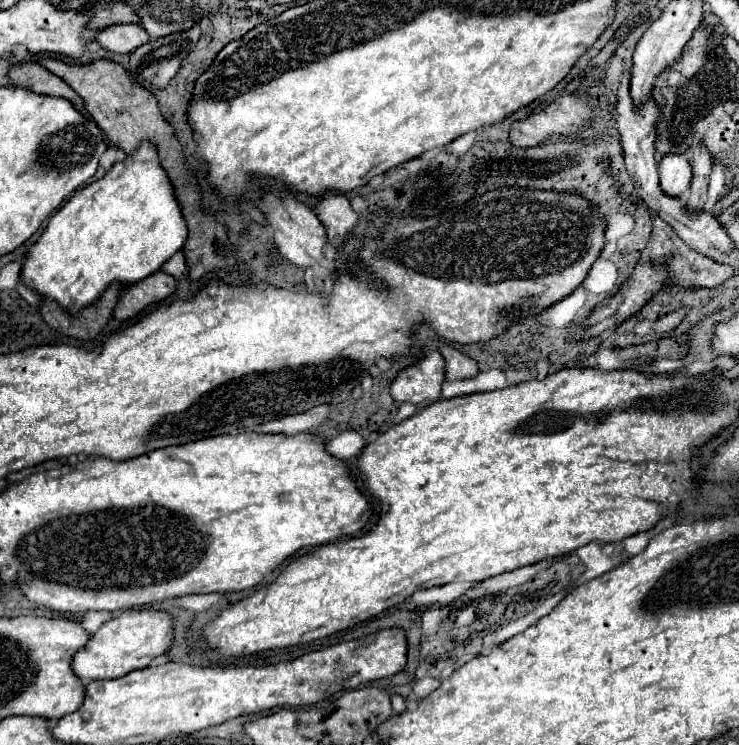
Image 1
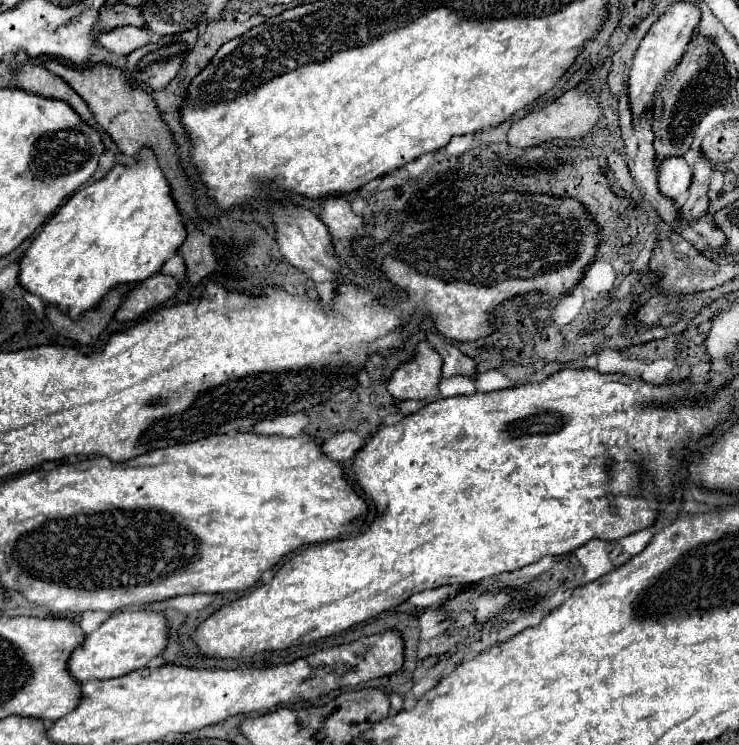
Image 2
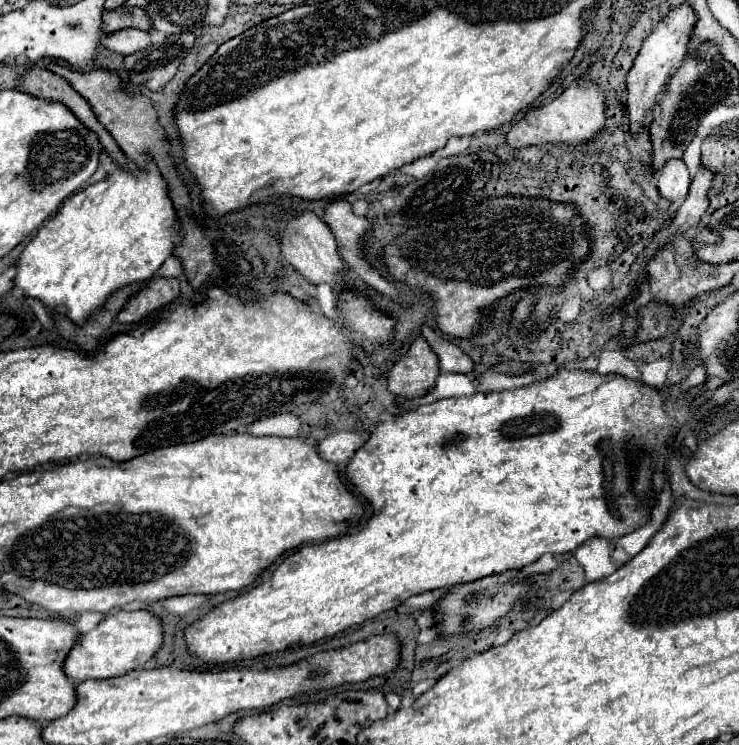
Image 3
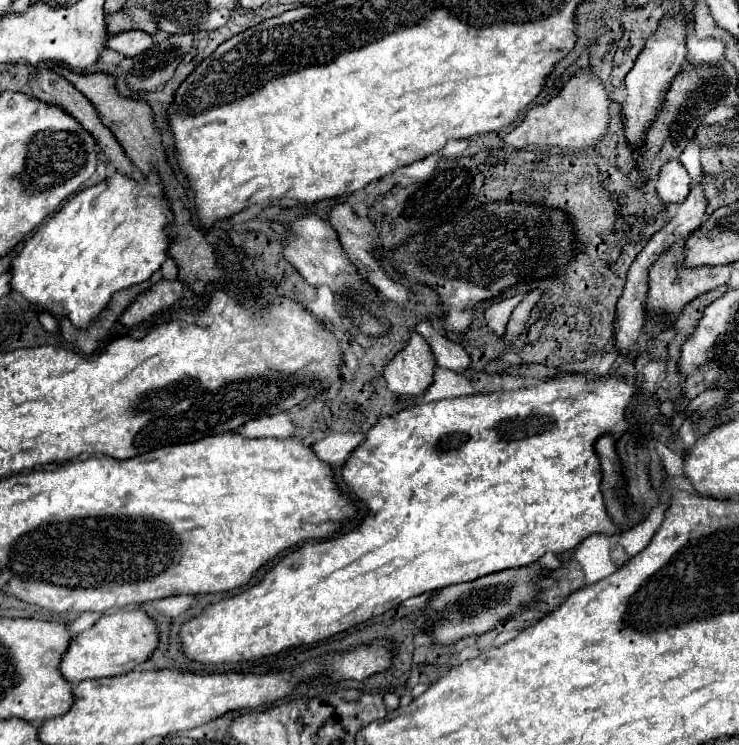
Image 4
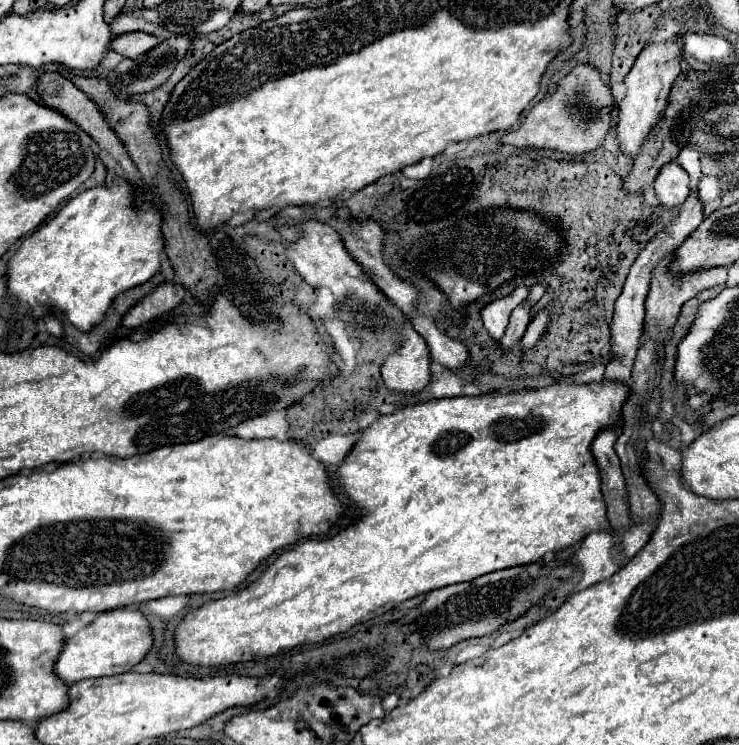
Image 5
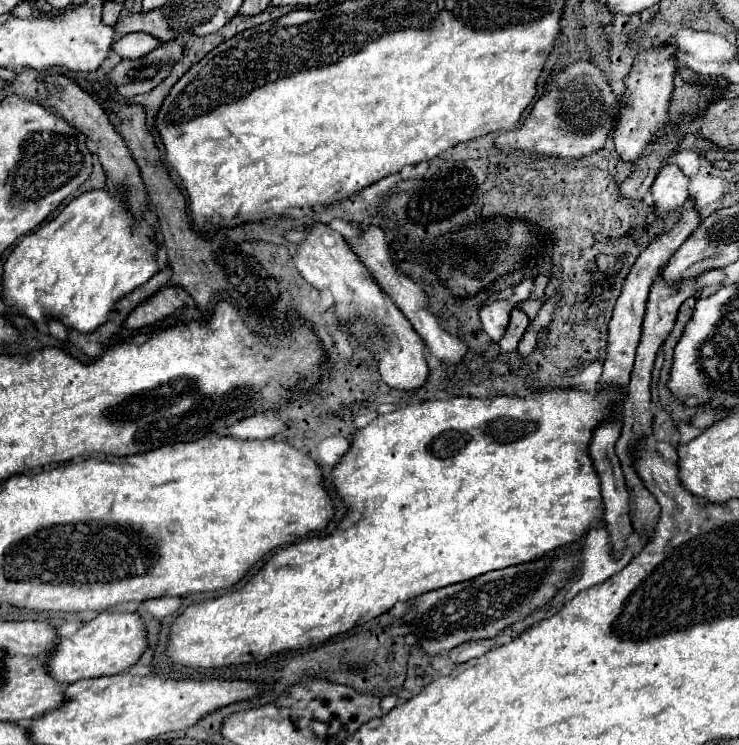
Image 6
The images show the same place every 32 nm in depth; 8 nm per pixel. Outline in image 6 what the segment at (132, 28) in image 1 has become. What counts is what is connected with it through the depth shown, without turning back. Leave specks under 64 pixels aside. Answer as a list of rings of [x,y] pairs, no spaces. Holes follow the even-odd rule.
[[[132,32],[132,34],[126,34],[126,36],[118,38],[112,44],[112,50],[116,54],[120,54],[122,58],[136,60],[136,58],[152,52],[152,48],[158,48],[158,46],[160,46],[160,40],[158,38],[148,36],[144,32]]]

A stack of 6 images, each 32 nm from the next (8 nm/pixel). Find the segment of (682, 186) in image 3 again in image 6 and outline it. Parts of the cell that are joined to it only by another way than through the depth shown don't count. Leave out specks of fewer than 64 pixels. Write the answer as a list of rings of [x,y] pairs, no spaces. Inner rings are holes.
[[[666,164],[652,184],[652,196],[658,214],[676,212],[688,200],[688,176],[676,164]]]

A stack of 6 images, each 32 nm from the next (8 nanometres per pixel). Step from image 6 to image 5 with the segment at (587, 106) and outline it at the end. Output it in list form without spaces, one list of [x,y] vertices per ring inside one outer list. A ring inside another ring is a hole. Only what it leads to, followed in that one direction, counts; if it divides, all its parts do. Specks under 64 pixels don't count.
[[[578,64],[568,76],[558,82],[554,94],[546,96],[538,102],[524,118],[524,122],[516,128],[506,132],[500,142],[510,144],[516,148],[544,148],[544,150],[558,150],[568,156],[580,156],[586,152],[596,150],[610,128],[610,112],[614,100],[606,84],[602,82],[596,68],[590,64]]]

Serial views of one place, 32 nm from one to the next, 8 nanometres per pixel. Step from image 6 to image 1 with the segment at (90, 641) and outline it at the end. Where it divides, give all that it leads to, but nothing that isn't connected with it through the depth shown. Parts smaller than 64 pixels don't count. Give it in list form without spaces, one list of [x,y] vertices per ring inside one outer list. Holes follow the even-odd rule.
[[[126,610],[118,618],[108,620],[88,644],[74,656],[72,668],[76,676],[84,682],[120,678],[132,670],[142,670],[172,646],[174,618],[164,610]]]

